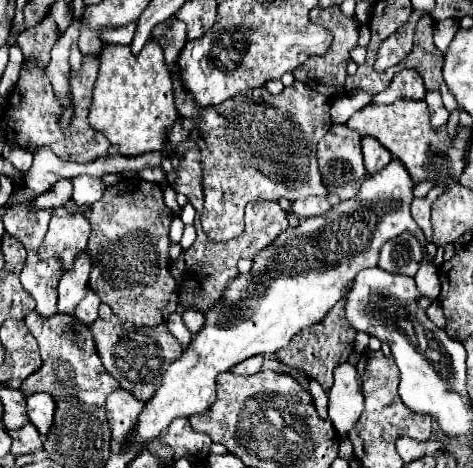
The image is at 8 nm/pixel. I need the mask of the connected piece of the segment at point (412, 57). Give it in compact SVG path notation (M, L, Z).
M422 16L416 24L414 50L404 60L404 68L416 70L424 78L426 90L438 90L442 84L442 64L444 56L432 44L432 18Z

